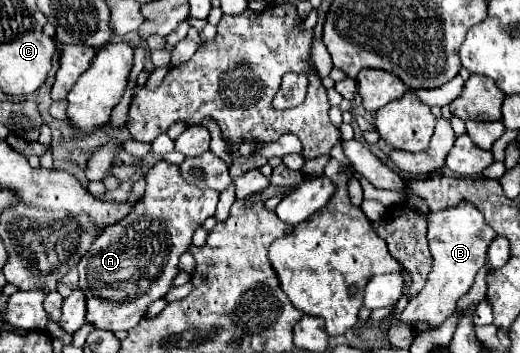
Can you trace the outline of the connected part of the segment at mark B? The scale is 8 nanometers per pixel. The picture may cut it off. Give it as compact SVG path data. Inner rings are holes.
M461 201L455 207L431 213L427 239L429 251L433 251L433 267L427 277L427 285L417 297L407 303L407 307L395 319L405 321L409 327L413 327L417 321L425 321L431 329L437 329L449 315L457 311L455 301L473 285L477 271L487 261L487 249L495 235L497 233L485 223L481 211L473 203Z

